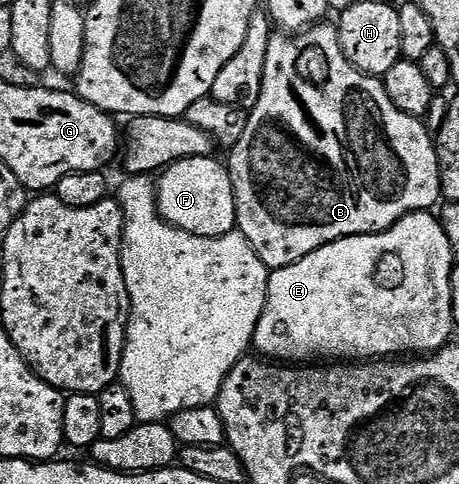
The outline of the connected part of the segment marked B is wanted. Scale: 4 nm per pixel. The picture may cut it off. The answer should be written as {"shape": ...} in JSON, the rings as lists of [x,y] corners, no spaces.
{"shape":[[[318,23],[300,30],[296,35],[285,31],[277,31],[269,38],[267,47],[267,63],[263,67],[263,87],[259,95],[259,103],[248,110],[247,131],[243,131],[243,139],[228,150],[227,168],[229,178],[235,191],[235,211],[237,212],[237,229],[240,236],[259,255],[262,263],[270,269],[282,269],[307,255],[311,251],[331,244],[349,236],[363,236],[368,233],[381,233],[396,224],[401,217],[421,210],[432,210],[441,196],[441,168],[437,158],[437,146],[434,134],[422,118],[407,115],[407,111],[399,111],[391,97],[387,95],[384,80],[373,77],[370,73],[359,71],[343,55],[343,47],[339,43],[336,24]]]}

